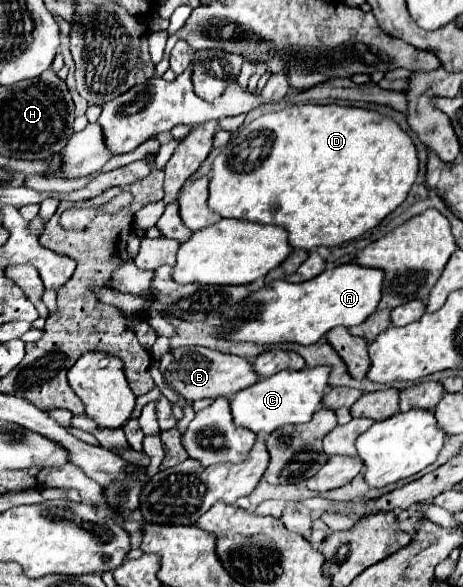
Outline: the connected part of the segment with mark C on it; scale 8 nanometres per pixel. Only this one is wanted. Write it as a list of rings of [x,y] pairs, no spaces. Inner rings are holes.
[[[316,366],[302,370],[282,370],[270,378],[258,380],[254,386],[248,386],[230,398],[230,410],[238,426],[250,428],[252,432],[274,432],[286,424],[310,422],[316,408],[322,404],[322,398],[328,390],[332,366]]]

